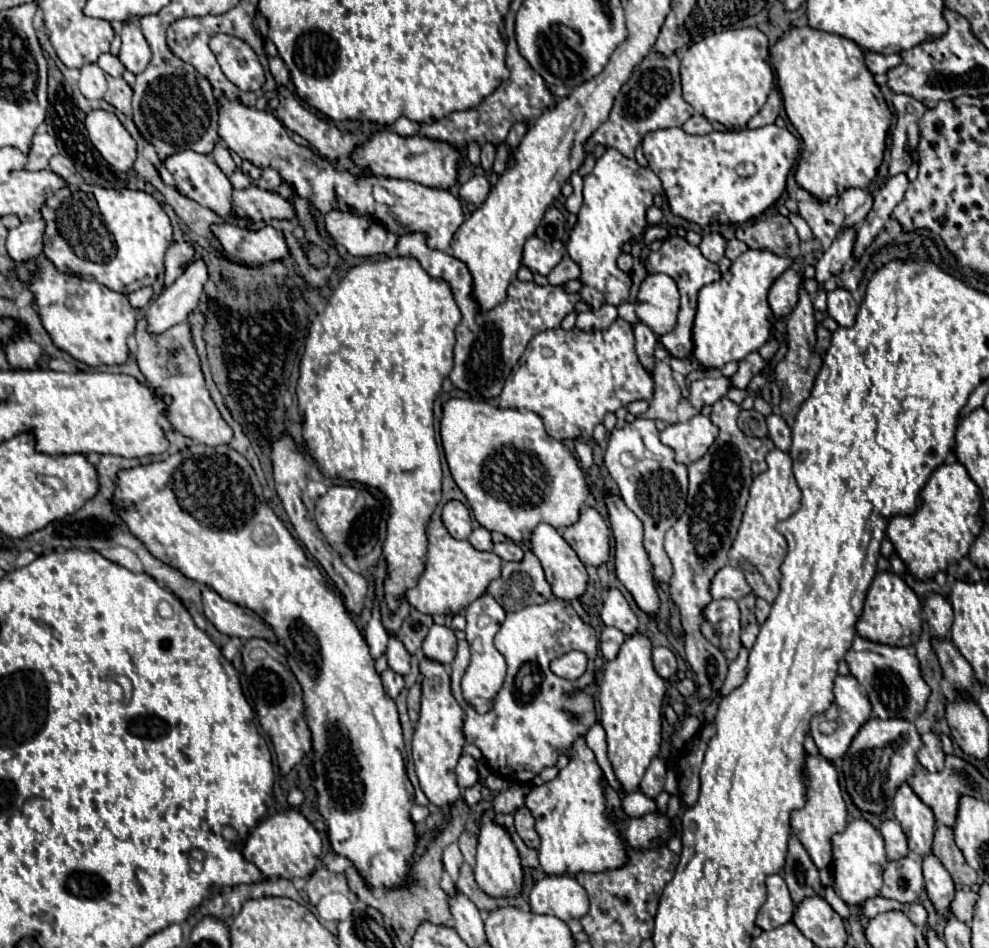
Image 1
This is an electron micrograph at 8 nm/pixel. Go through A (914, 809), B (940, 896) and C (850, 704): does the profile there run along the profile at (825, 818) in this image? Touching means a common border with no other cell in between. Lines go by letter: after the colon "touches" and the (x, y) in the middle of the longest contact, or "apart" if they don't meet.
A: apart
B: apart
C: touches (825, 758)

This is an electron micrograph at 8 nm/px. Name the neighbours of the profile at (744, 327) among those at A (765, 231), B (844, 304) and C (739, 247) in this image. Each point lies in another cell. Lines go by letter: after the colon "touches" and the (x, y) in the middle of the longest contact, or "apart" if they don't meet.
A: touches (774, 253)
B: apart
C: touches (740, 255)

